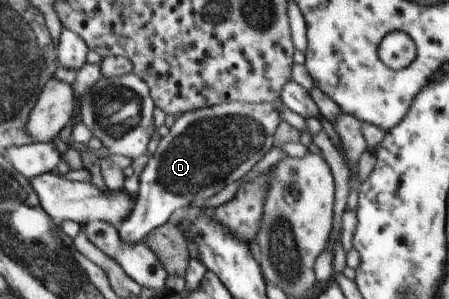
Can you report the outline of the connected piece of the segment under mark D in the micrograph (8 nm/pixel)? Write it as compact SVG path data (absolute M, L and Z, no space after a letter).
M279 100L264 104L233 101L177 116L174 125L169 129L170 132L165 137L161 137L155 153L150 155L140 173L136 205L127 220L117 227L120 239L128 245L143 241L155 227L164 225L174 211L184 207L203 206L205 201L222 191L227 185L240 181L275 144L274 134L278 125L282 123L282 117L278 113L280 105L282 103Z

